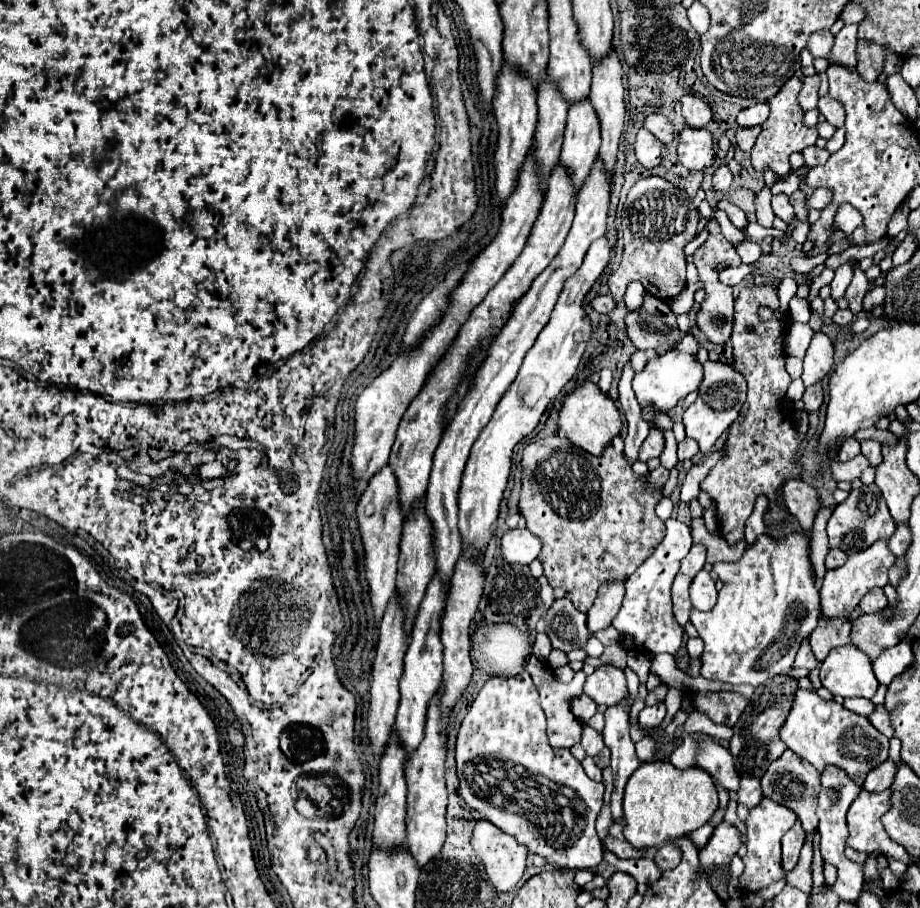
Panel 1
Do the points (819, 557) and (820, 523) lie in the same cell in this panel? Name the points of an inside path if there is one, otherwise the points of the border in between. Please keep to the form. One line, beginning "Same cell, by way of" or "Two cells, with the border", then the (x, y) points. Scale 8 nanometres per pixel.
Same cell, by way of (819, 540)

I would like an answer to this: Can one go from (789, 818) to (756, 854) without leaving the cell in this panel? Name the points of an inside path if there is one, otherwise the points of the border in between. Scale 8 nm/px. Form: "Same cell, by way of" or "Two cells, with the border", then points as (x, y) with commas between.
Same cell, by way of (770, 835)

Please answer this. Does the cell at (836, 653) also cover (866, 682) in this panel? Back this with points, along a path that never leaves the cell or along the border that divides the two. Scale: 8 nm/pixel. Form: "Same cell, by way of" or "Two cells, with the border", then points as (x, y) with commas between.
Same cell, by way of (847, 668)

